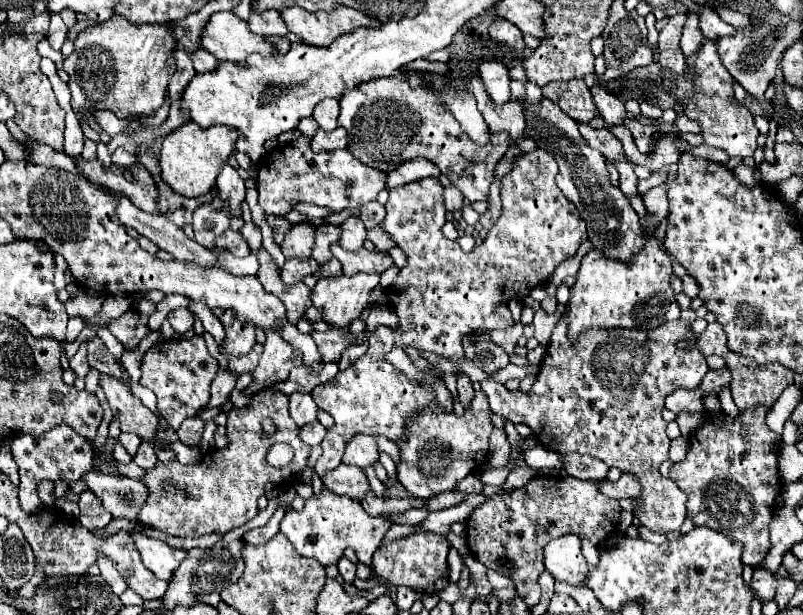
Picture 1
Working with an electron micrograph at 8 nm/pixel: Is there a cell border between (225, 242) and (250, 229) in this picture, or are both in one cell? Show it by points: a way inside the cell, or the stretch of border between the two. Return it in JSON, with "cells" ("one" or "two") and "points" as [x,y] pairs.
{"cells":"two","points":[[240,231],[240,234],[243,235],[244,240],[248,243],[248,246],[250,247],[251,251]]}

